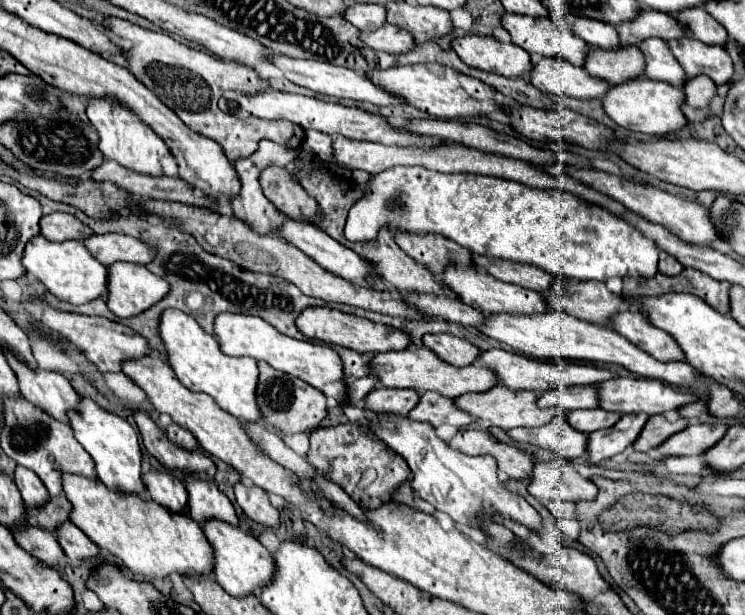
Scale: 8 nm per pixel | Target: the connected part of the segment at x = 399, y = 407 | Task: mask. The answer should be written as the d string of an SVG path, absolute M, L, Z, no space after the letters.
M374 388L364 398L364 408L378 414L398 414L406 416L410 408L418 402L418 392L414 390L390 390L390 388Z

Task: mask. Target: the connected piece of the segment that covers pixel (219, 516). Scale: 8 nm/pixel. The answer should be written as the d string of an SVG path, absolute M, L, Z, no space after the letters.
M188 476L186 482L190 518L194 518L198 524L206 524L208 520L220 520L238 526L238 516L232 502L212 482L196 480L192 476Z

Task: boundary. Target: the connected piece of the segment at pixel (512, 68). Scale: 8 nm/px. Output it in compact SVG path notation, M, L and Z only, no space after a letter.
M462 36L452 40L454 52L472 68L500 74L506 78L528 76L534 68L526 50L516 44L504 44L490 36Z

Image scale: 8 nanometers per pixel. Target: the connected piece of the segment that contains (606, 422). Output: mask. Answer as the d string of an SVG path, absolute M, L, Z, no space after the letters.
M594 408L594 410L570 410L566 414L570 426L578 432L594 432L594 430L602 430L602 428L610 428L618 422L620 414L618 412L606 412L602 408Z

